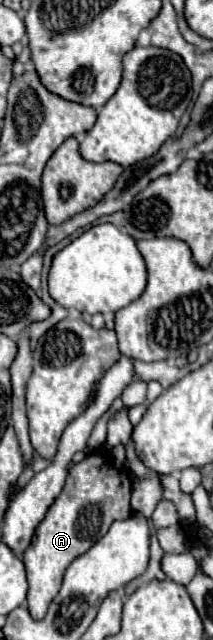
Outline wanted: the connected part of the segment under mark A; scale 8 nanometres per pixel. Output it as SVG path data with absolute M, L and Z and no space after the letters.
M91 453L81 463L73 465L63 491L35 529L31 545L23 555L29 583L27 609L33 619L43 619L43 615L47 615L51 599L59 593L65 569L83 555L83 551L95 545L115 519L129 517L129 495L129 473L125 469L115 469L103 453Z

